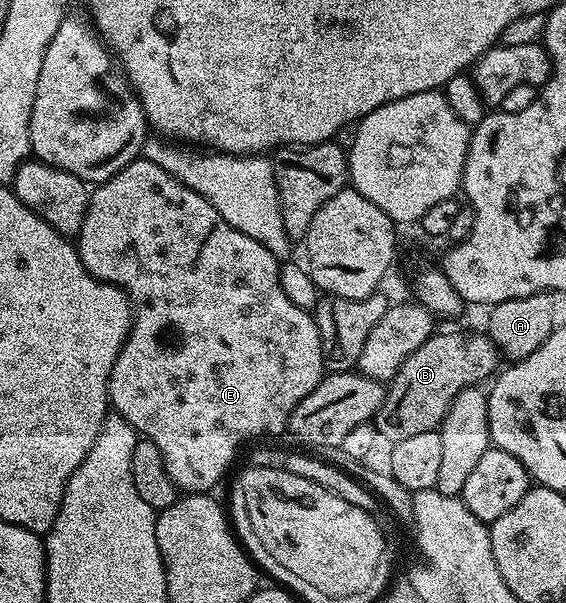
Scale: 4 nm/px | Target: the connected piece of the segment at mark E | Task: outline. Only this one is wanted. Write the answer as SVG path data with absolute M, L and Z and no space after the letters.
M138 156L127 163L115 176L100 183L89 195L87 216L83 220L83 228L76 243L81 262L93 278L98 278L110 286L119 286L129 297L131 307L131 325L129 337L117 353L113 367L109 372L109 402L116 413L122 414L137 429L138 435L150 438L161 449L163 464L167 468L167 476L171 476L173 485L185 494L203 494L212 491L212 486L221 482L221 477L229 470L229 465L237 458L244 442L252 438L261 438L264 434L285 434L291 412L298 402L302 402L308 394L321 382L327 370L327 359L321 351L319 328L315 324L312 313L287 300L287 292L279 284L278 255L272 254L259 240L251 240L251 236L243 236L199 192L187 188L173 174L167 173L162 166L149 161L148 157Z

